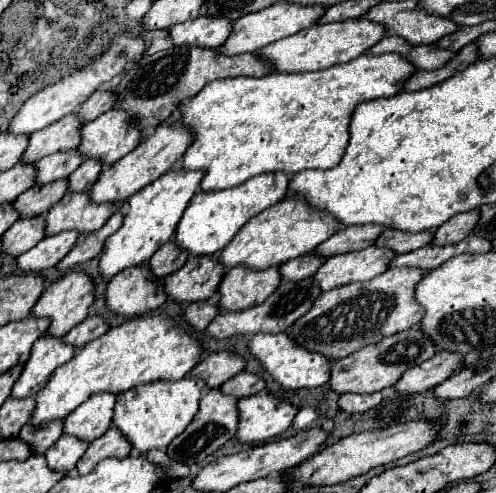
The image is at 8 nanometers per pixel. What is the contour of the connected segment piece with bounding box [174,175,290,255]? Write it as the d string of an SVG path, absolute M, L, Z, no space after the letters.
M258 175L254 179L248 179L244 185L232 187L230 191L214 191L214 193L196 193L178 227L174 233L174 243L180 251L186 251L190 255L214 255L220 249L224 249L232 237L240 231L240 227L252 219L254 215L262 213L264 209L276 205L288 195L288 175Z

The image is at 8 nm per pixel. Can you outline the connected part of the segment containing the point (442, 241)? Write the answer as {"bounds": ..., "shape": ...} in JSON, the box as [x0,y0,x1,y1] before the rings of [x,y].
{"bounds":[432,211,478,247],"shape":[[[468,211],[466,215],[454,215],[454,219],[450,219],[450,223],[444,223],[442,227],[438,227],[438,231],[434,233],[432,245],[444,247],[444,245],[456,245],[462,239],[468,237],[468,233],[472,231],[474,223],[478,221],[478,211]]]}

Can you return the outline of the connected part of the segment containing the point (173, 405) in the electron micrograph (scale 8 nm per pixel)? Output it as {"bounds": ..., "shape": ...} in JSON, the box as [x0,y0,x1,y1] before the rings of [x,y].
{"bounds":[112,377,204,455],"shape":[[[190,377],[176,383],[150,383],[150,387],[134,387],[134,391],[126,391],[126,395],[116,397],[112,425],[140,455],[146,455],[152,449],[168,447],[170,441],[176,439],[194,419],[202,387],[204,385],[198,379]]]}

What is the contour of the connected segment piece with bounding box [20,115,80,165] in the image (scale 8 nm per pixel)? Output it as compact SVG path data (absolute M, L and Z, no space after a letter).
M66 115L66 119L60 119L58 123L52 123L50 127L36 131L30 135L30 143L26 151L22 153L22 163L34 165L38 159L58 153L58 151L72 151L80 143L80 127L74 123L74 115Z

